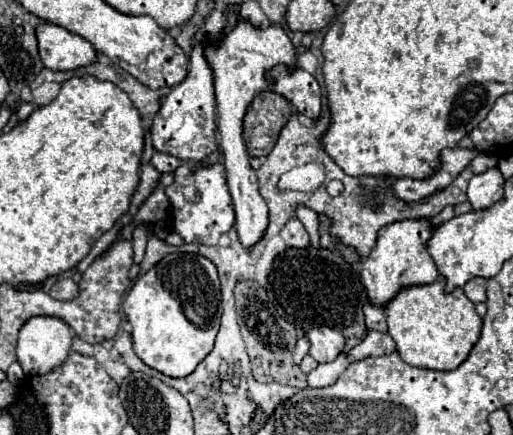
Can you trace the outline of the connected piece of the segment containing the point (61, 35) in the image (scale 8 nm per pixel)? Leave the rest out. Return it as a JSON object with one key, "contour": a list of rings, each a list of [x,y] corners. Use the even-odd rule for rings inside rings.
{"contour":[[[40,24],[36,28],[40,58],[50,70],[76,70],[90,66],[98,60],[94,46],[56,24]]]}

